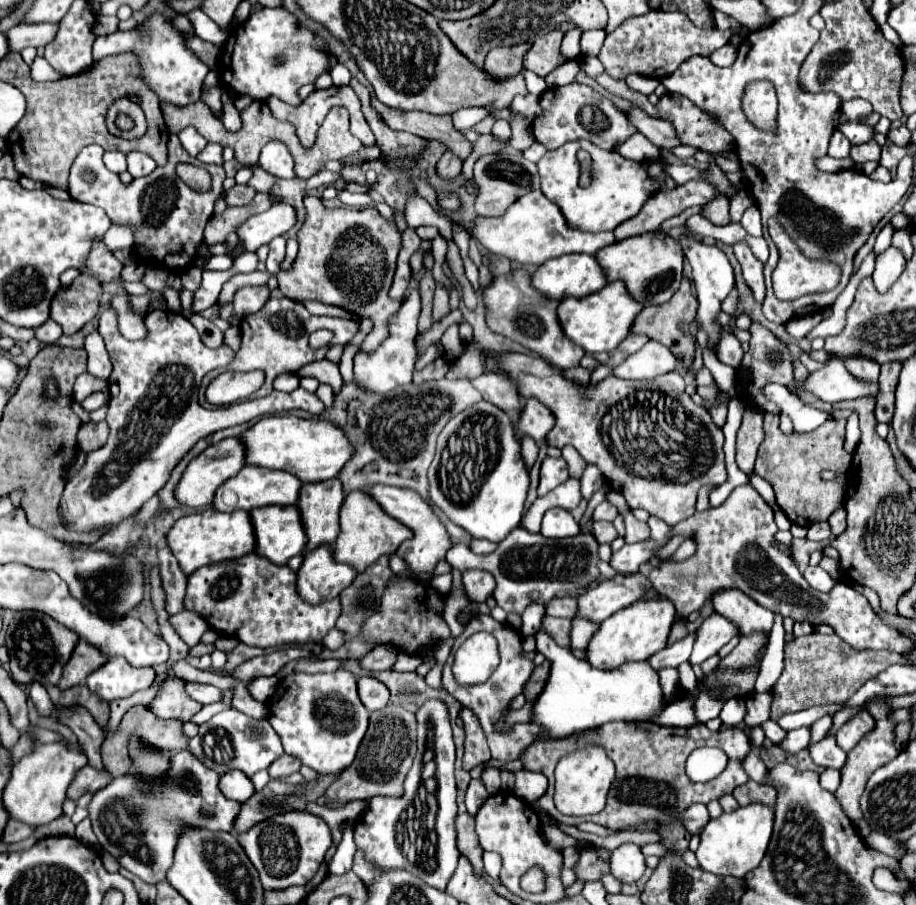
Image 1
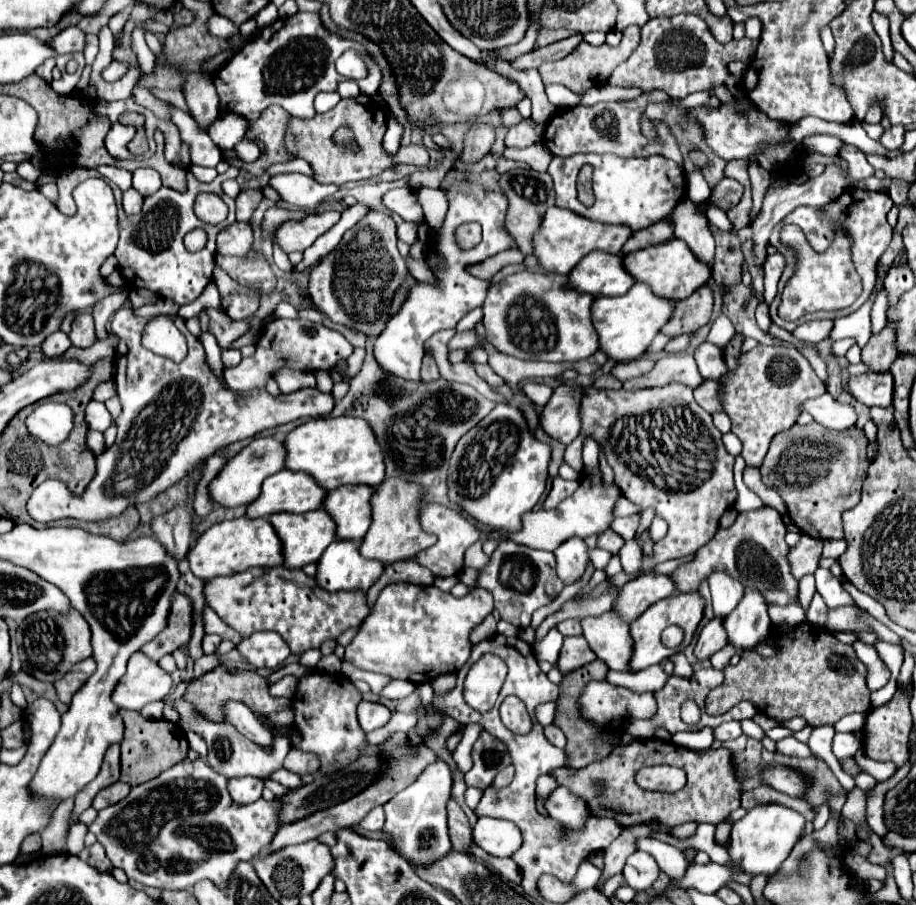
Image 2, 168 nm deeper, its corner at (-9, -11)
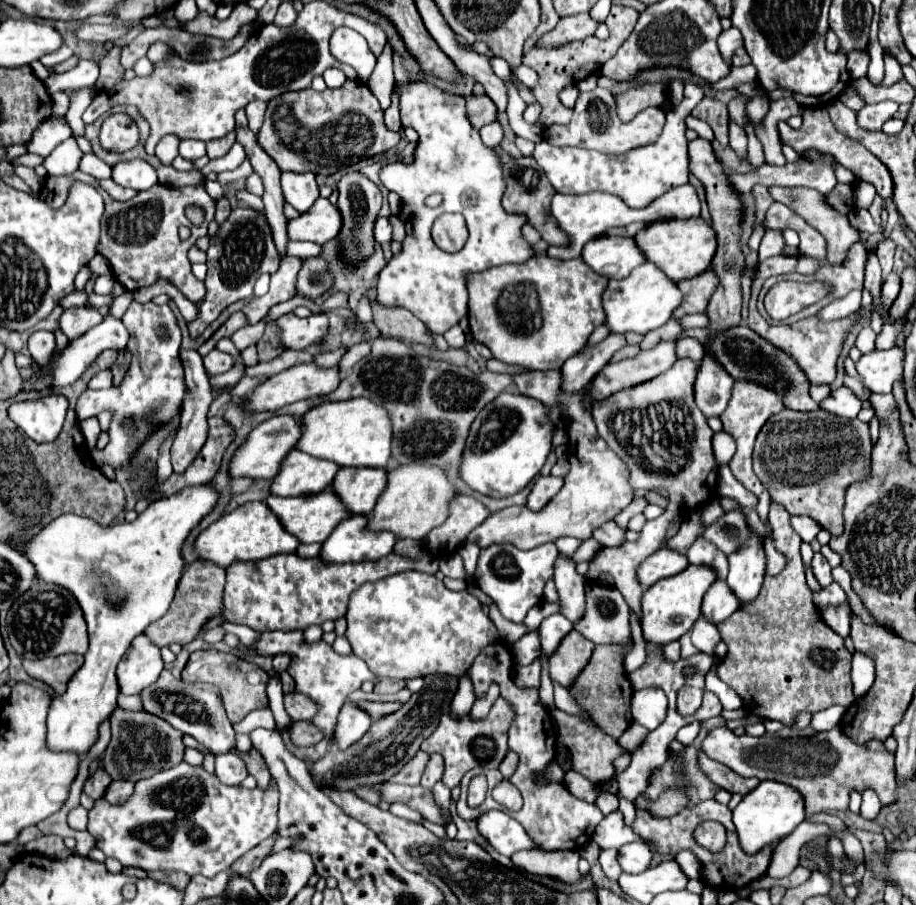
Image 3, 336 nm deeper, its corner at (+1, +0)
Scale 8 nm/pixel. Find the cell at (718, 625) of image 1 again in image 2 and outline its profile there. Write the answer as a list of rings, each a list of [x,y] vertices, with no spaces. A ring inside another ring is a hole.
[[[745,589],[737,609],[723,619],[723,627],[727,629],[727,645],[737,649],[751,649],[765,641],[765,637],[771,633],[771,621],[761,593]]]

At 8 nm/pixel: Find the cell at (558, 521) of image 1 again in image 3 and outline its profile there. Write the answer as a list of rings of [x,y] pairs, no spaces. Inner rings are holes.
[[[563,554],[555,560],[553,578],[559,594],[559,614],[577,624],[585,612],[585,578],[577,574],[575,562]]]

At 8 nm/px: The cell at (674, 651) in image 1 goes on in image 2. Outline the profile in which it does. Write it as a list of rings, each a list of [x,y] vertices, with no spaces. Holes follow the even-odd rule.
[[[711,619],[699,633],[697,645],[693,649],[693,655],[697,661],[707,661],[711,659],[713,653],[721,651],[727,643],[727,633],[723,629],[723,619]]]

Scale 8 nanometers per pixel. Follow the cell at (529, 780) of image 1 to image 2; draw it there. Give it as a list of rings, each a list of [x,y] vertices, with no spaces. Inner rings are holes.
[[[557,787],[549,797],[543,799],[547,813],[567,825],[573,831],[581,831],[589,816],[589,809],[583,799],[569,793],[567,787]]]

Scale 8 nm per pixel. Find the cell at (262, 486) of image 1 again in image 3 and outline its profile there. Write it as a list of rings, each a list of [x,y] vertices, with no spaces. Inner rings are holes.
[[[291,450],[291,454],[283,460],[283,466],[271,484],[271,494],[277,496],[317,494],[329,488],[329,482],[333,482],[333,474],[337,474],[337,470],[339,466],[335,462],[325,462],[301,450]]]

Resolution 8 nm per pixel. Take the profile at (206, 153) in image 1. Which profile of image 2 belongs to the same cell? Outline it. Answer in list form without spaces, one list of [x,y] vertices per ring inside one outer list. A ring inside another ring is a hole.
[[[191,165],[189,167],[191,169],[191,173],[199,179],[199,181],[203,181],[203,183],[209,183],[209,181],[213,181],[215,177],[217,177],[217,169],[207,169],[207,167],[195,167],[195,165]]]

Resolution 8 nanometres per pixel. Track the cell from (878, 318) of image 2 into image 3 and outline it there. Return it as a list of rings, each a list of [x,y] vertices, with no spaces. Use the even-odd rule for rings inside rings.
[[[863,328],[861,332],[859,332],[859,336],[857,336],[857,348],[859,348],[859,352],[861,354],[869,354],[869,352],[873,352],[875,350],[875,332],[871,330],[871,328]]]

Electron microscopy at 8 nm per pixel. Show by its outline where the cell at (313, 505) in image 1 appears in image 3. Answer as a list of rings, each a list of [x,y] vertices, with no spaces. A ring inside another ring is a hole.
[[[341,468],[333,480],[333,490],[341,496],[351,514],[371,514],[379,494],[385,492],[387,470],[345,470]]]

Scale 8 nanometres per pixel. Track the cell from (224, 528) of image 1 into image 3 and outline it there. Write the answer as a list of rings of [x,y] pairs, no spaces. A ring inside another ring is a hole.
[[[247,502],[237,510],[221,516],[207,530],[203,530],[195,542],[195,550],[199,552],[201,558],[211,560],[223,568],[241,560],[255,562],[275,554],[295,552],[297,546],[299,540],[285,530],[285,526],[279,522],[279,518],[271,512],[271,508],[265,502]]]

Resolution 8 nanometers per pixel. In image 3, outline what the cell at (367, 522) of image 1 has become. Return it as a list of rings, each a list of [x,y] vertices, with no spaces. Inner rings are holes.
[[[407,464],[387,474],[387,490],[375,504],[375,510],[369,520],[369,530],[389,530],[399,538],[423,540],[435,526],[443,524],[449,516],[449,502],[457,496],[455,486],[447,478],[445,470],[425,464]]]

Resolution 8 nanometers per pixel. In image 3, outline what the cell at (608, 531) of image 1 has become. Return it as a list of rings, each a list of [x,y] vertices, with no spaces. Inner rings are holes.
[[[607,522],[605,526],[601,526],[601,528],[597,528],[595,532],[593,532],[593,538],[597,540],[597,542],[601,542],[601,546],[621,546],[621,542],[625,542],[625,528],[621,528],[621,526],[617,526],[615,522]]]

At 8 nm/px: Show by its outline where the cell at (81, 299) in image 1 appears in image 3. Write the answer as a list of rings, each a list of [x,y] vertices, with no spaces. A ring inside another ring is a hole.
[[[93,306],[67,308],[67,310],[63,310],[63,314],[59,318],[59,328],[69,340],[75,340],[75,338],[83,336],[87,330],[91,330],[93,326],[97,326],[101,320],[103,320],[103,316]]]

